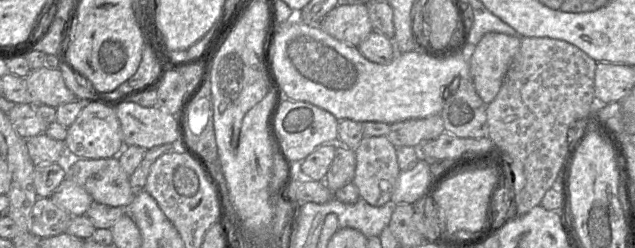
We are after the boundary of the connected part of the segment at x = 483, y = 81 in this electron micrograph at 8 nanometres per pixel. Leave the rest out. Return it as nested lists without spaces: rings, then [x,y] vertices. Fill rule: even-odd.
[[[488,32],[474,47],[469,69],[475,89],[485,104],[491,103],[497,96],[520,46],[520,36]]]

